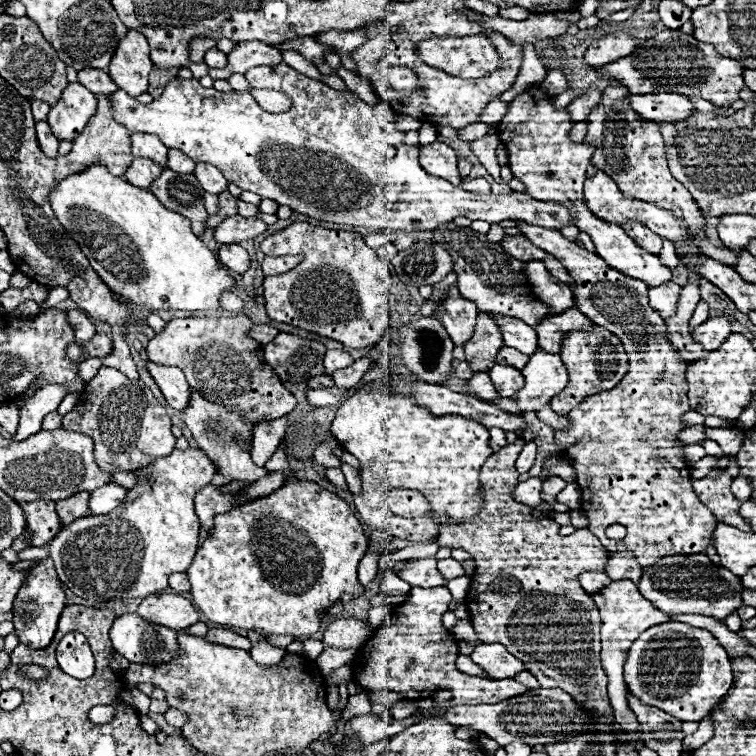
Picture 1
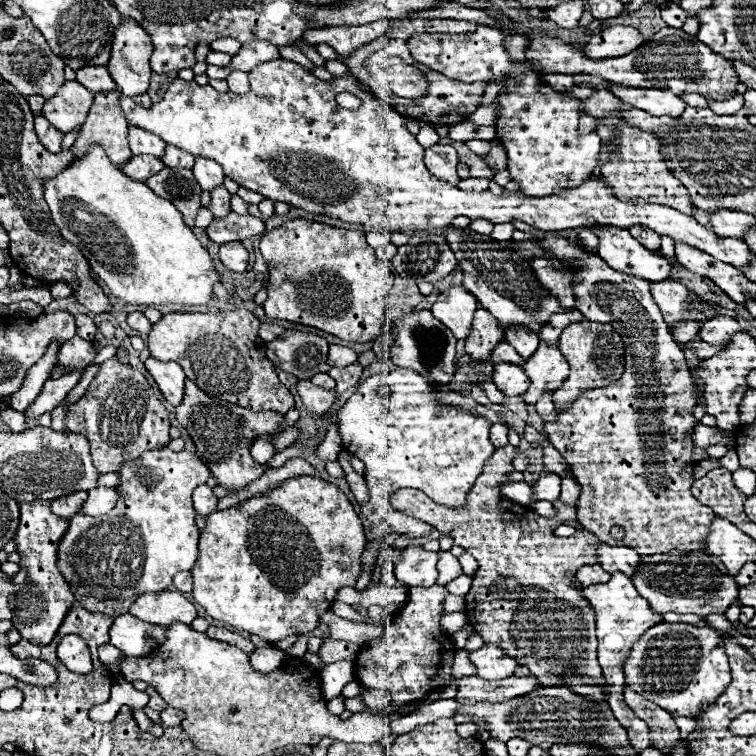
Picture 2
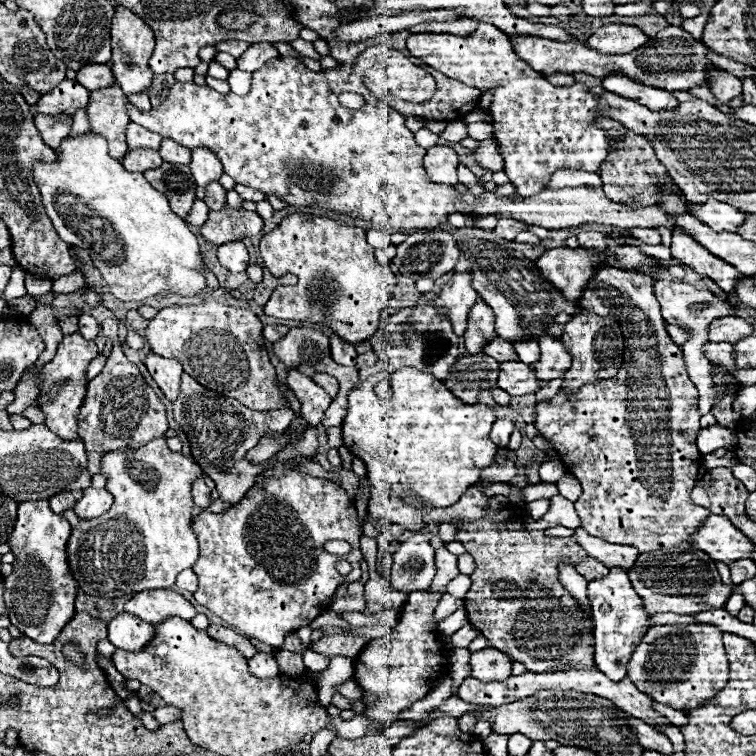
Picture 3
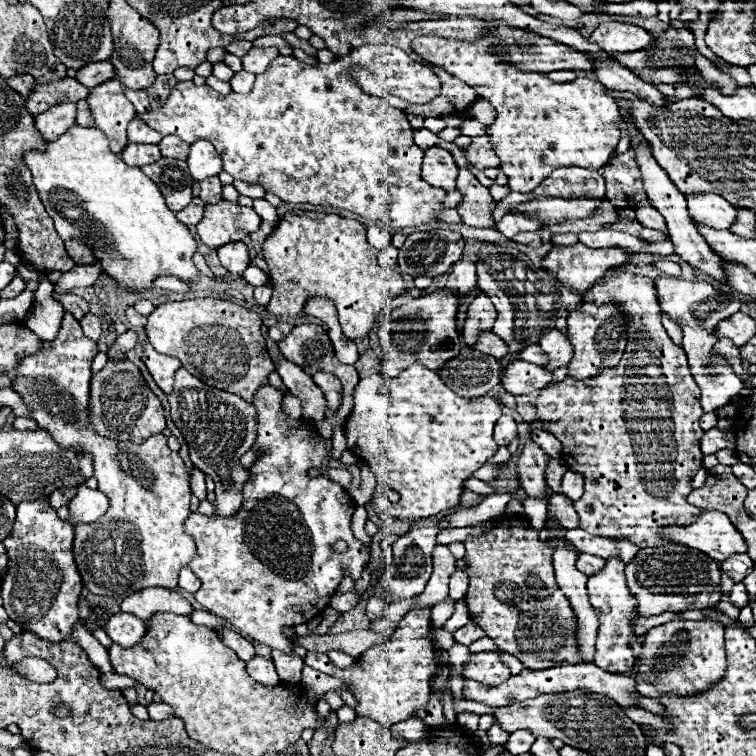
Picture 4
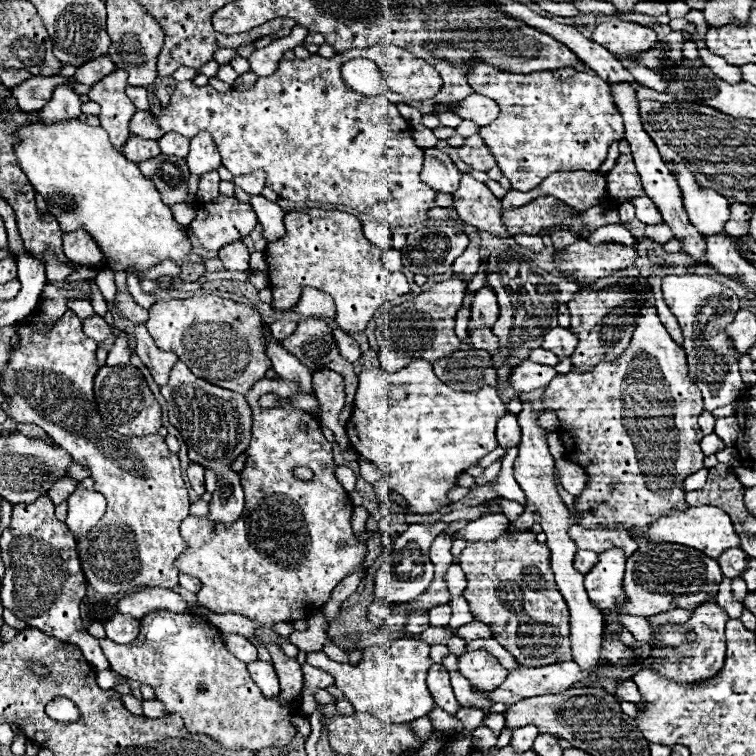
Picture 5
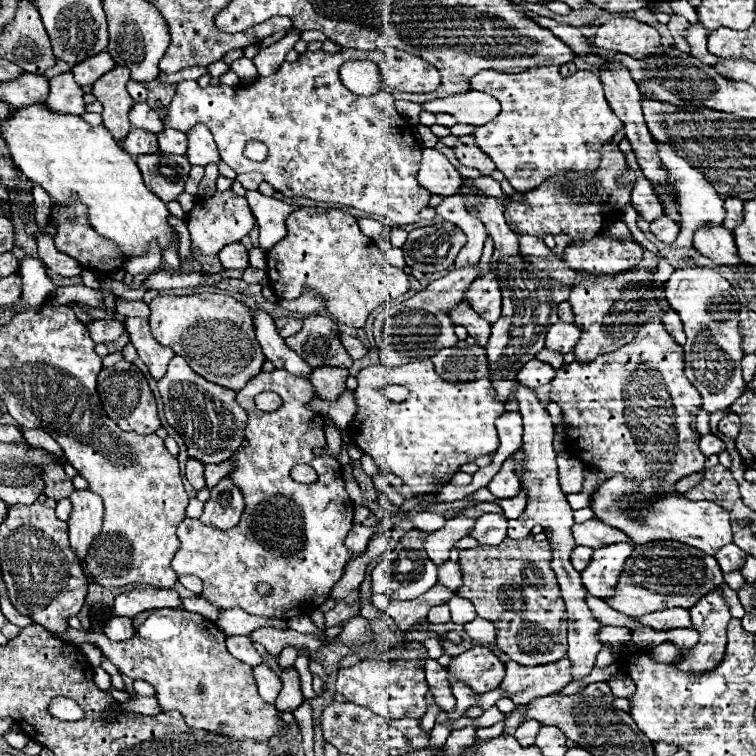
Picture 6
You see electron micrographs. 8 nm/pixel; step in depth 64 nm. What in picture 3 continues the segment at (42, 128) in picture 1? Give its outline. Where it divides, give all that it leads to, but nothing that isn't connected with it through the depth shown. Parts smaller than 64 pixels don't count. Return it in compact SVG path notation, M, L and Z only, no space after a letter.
M36 114L34 116L34 124L42 136L42 140L56 150L56 146L60 146L60 140L64 140L70 132L70 126L72 126L72 120L54 120L52 116L44 116L44 114Z

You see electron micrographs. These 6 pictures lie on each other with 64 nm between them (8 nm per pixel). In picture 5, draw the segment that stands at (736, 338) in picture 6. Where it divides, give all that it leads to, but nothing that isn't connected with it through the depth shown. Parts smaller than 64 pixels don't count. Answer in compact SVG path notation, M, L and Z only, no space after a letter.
M666 276L662 278L662 296L668 304L670 312L678 318L678 324L684 332L684 344L690 366L690 376L698 384L704 396L704 410L712 412L720 406L732 404L738 400L738 396L744 394L746 386L738 372L738 362L734 354L730 354L726 334L726 326L734 320L736 312L740 310L738 296L726 288L724 284L708 278L708 276Z

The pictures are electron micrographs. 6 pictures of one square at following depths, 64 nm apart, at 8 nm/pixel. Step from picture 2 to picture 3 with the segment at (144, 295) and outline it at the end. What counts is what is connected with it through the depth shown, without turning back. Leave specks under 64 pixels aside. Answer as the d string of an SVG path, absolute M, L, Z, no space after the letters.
M80 134L76 138L62 140L56 152L58 160L54 164L38 162L34 166L34 180L42 192L46 212L60 238L66 244L82 248L84 254L90 256L92 264L100 270L104 282L118 300L140 302L166 292L184 298L202 294L206 288L202 266L206 266L206 262L200 252L200 244L188 224L172 212L168 200L154 190L142 174L126 172L118 160L108 156L106 140L96 134Z

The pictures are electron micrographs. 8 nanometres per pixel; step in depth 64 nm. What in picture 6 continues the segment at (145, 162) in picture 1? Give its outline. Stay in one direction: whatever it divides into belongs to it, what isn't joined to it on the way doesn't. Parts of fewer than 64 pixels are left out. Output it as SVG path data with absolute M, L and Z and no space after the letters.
M130 130L130 134L124 138L122 148L130 154L130 156L140 156L140 154L148 154L148 152L156 152L158 150L158 140L154 134L144 132L144 130Z

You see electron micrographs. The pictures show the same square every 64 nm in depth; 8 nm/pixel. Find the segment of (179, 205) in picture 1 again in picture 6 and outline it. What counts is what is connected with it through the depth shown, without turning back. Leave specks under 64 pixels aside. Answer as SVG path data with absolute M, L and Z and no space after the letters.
M164 152L134 156L138 162L146 186L166 204L174 202L182 192L188 180L190 164L186 156L172 156Z

